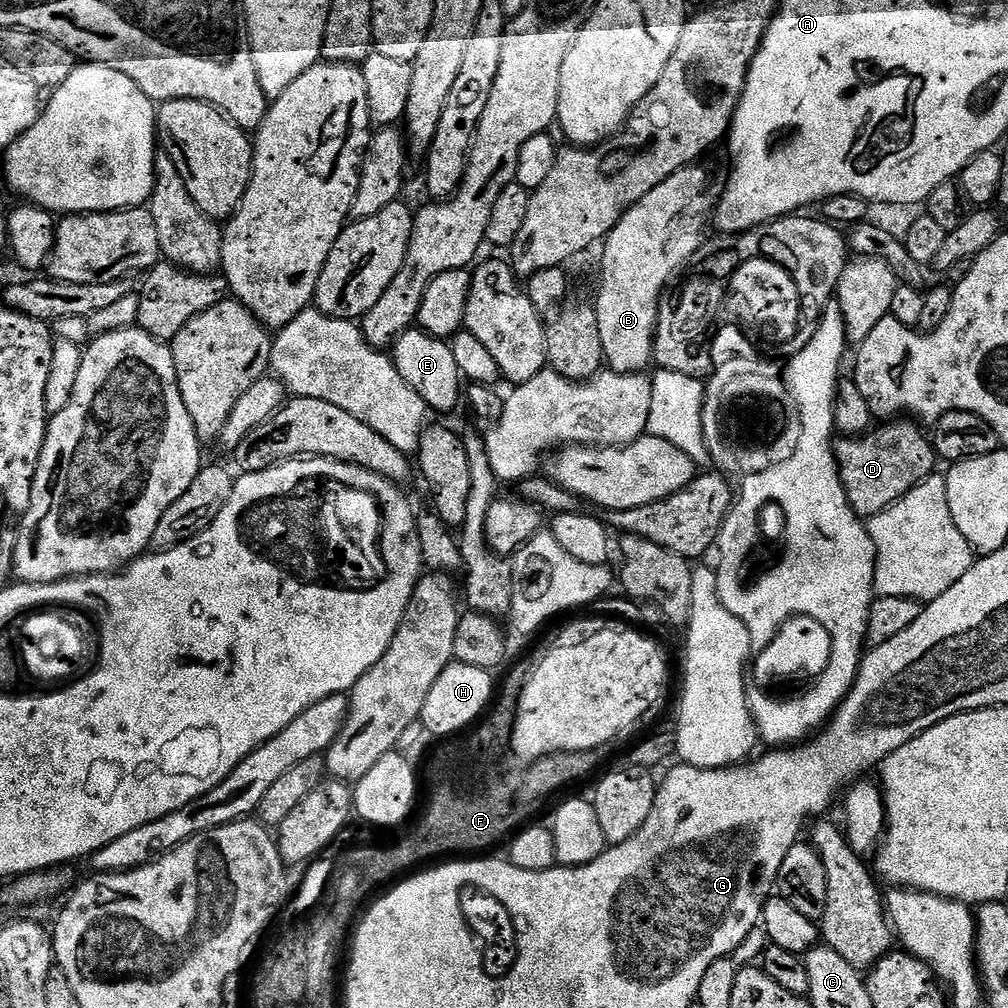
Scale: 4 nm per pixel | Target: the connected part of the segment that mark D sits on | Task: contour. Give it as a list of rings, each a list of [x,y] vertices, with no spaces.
[[[896,418],[891,422],[884,422],[884,424],[879,428],[879,426],[873,427],[871,431],[863,436],[858,436],[855,438],[840,438],[835,441],[834,451],[836,454],[836,465],[840,467],[840,480],[844,483],[844,489],[846,490],[846,494],[848,495],[848,501],[850,502],[853,510],[855,510],[856,515],[861,518],[871,518],[873,516],[877,516],[879,512],[885,512],[887,508],[890,507],[894,502],[898,502],[902,497],[907,494],[910,490],[914,490],[914,486],[918,486],[922,481],[928,479],[929,476],[933,475],[937,471],[936,464],[938,465],[938,457],[936,455],[936,449],[932,446],[932,441],[926,435],[924,436],[924,432],[919,423],[913,422],[908,418]]]

